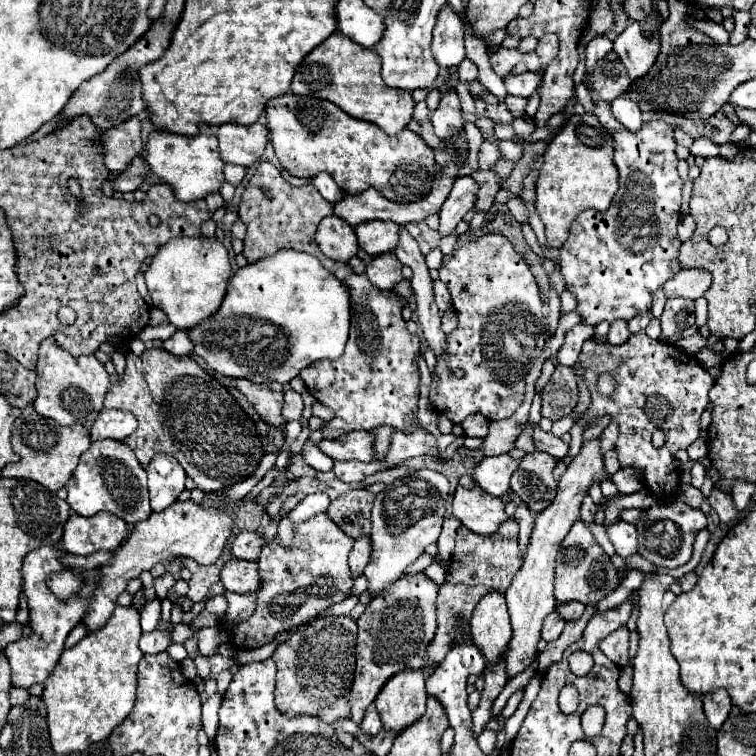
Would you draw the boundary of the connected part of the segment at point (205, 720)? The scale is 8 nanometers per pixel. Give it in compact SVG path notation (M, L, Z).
M214 693L202 703L202 729L206 733L216 733L218 731L218 709L222 703L222 695Z

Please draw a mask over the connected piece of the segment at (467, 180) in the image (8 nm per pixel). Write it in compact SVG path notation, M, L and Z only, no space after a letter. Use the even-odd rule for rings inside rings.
M464 175L454 181L452 191L438 213L440 215L440 227L438 227L440 235L452 235L456 225L464 219L464 215L474 205L476 195L478 195L478 185L472 177Z

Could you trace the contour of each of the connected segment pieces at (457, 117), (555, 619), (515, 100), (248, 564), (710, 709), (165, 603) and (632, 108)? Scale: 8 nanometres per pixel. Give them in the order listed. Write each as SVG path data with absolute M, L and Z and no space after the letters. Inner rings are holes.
M448 91L446 95L442 95L440 105L438 105L436 111L430 115L430 121L432 121L434 131L436 131L438 137L442 137L450 147L460 149L458 145L450 143L450 137L464 127L462 109L460 109L460 101L458 101L456 91Z
M552 611L552 613L546 617L546 621L544 621L544 627L542 627L542 639L548 641L548 643L550 643L550 641L556 641L556 639L560 637L564 625L566 625L566 621L564 621L556 611Z
M508 95L508 97L504 99L504 103L506 103L506 107L508 107L508 111L512 113L512 117L514 117L514 119L516 119L516 117L524 117L524 115L526 115L526 105L528 105L528 99Z
M230 559L220 573L220 581L226 587L226 591L234 593L256 593L260 589L260 577L258 577L258 565L256 561L240 561Z
M716 691L716 693L704 695L704 713L706 713L706 719L712 729L722 727L730 709L732 709L732 701L726 691Z
M164 599L161 602L162 623L158 625L158 631L142 633L139 646L144 654L158 654L166 651L172 644L172 640L168 637L168 631L172 624L170 618L172 607L173 604L171 601L169 599Z
M618 97L614 103L612 103L612 113L614 113L614 117L628 129L628 131L632 131L632 133L636 133L636 131L640 131L640 127L642 127L642 111L640 111L640 107L634 103L634 101L630 101L628 97Z

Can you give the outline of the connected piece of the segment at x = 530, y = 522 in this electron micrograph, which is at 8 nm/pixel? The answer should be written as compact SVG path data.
M520 505L514 519L518 521L520 525L520 535L518 535L518 549L522 553L522 557L526 557L526 547L528 547L528 539L530 539L530 531L534 527L534 513L526 507L526 505Z

